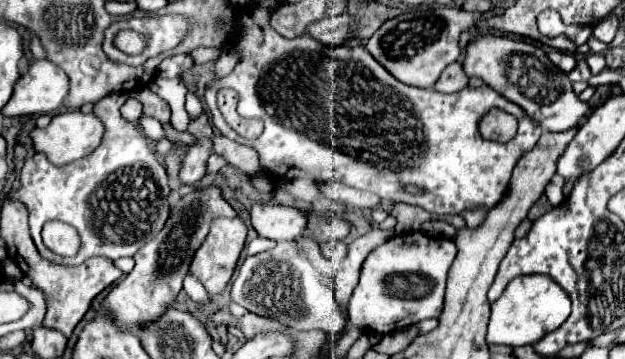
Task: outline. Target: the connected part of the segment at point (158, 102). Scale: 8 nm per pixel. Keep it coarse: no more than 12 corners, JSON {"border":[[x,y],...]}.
{"border":[[146,87],[134,91],[144,117],[170,123],[170,105]]}

